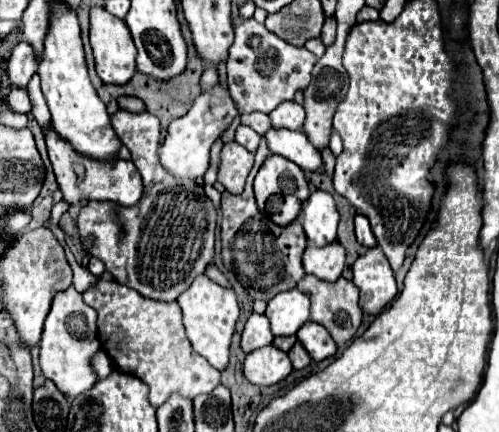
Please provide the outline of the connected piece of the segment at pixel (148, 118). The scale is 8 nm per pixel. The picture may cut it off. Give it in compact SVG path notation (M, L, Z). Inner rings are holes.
M118 110L112 116L112 126L122 144L132 152L132 162L142 174L144 198L132 208L114 202L86 202L78 214L80 236L94 236L90 256L100 258L114 280L146 298L172 302L214 258L216 210L202 186L194 180L178 180L160 166L158 118L150 112L132 114ZM120 230L124 230L124 238L120 238Z

